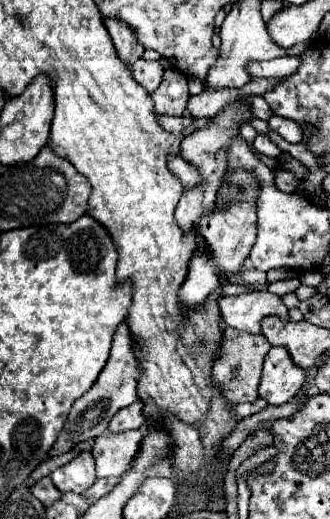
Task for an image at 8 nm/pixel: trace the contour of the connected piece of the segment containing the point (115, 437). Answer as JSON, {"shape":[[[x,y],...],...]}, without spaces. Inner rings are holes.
{"shape":[[[129,430],[121,434],[103,434],[97,438],[91,454],[97,466],[97,478],[121,476],[131,466],[141,448],[145,430]]]}

